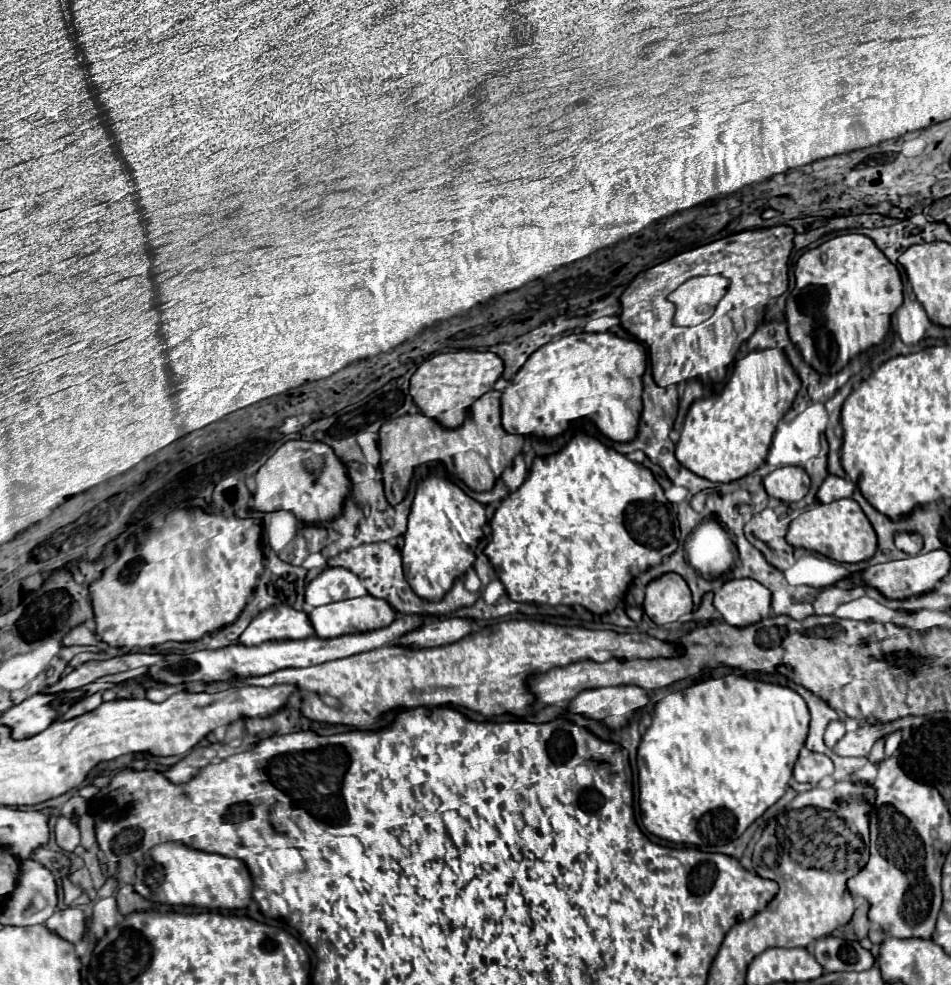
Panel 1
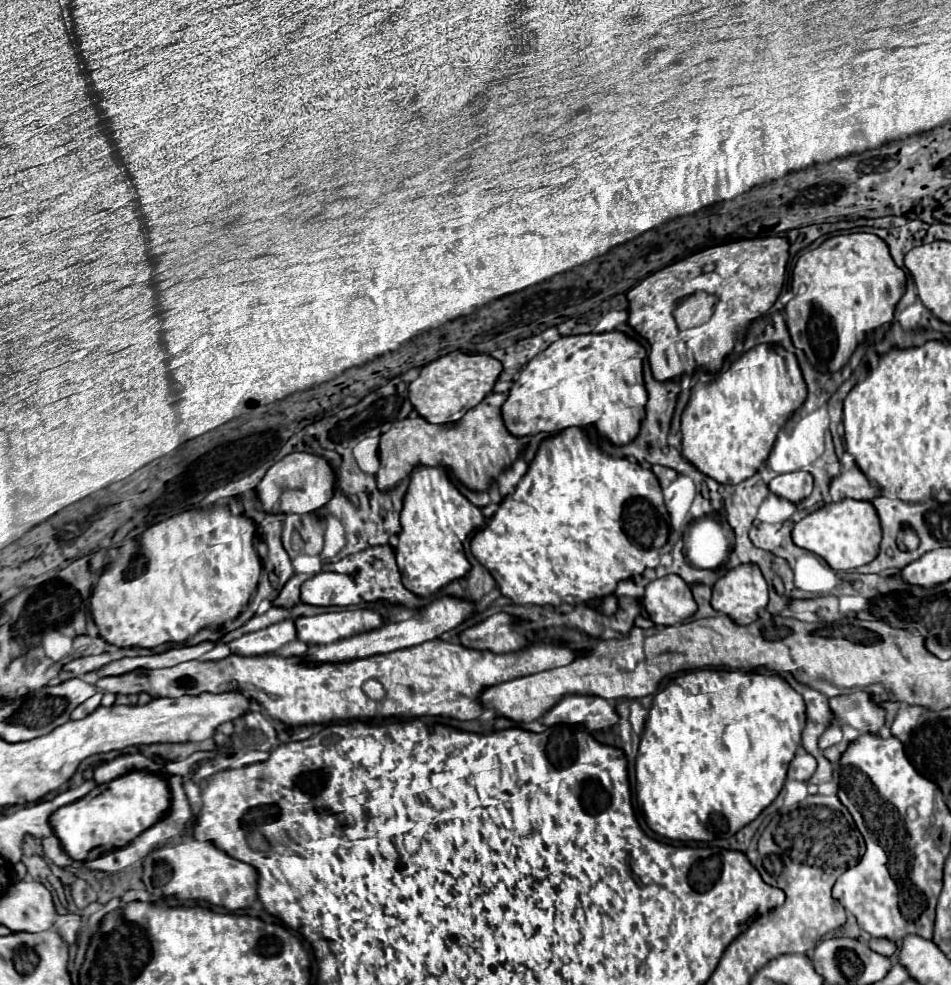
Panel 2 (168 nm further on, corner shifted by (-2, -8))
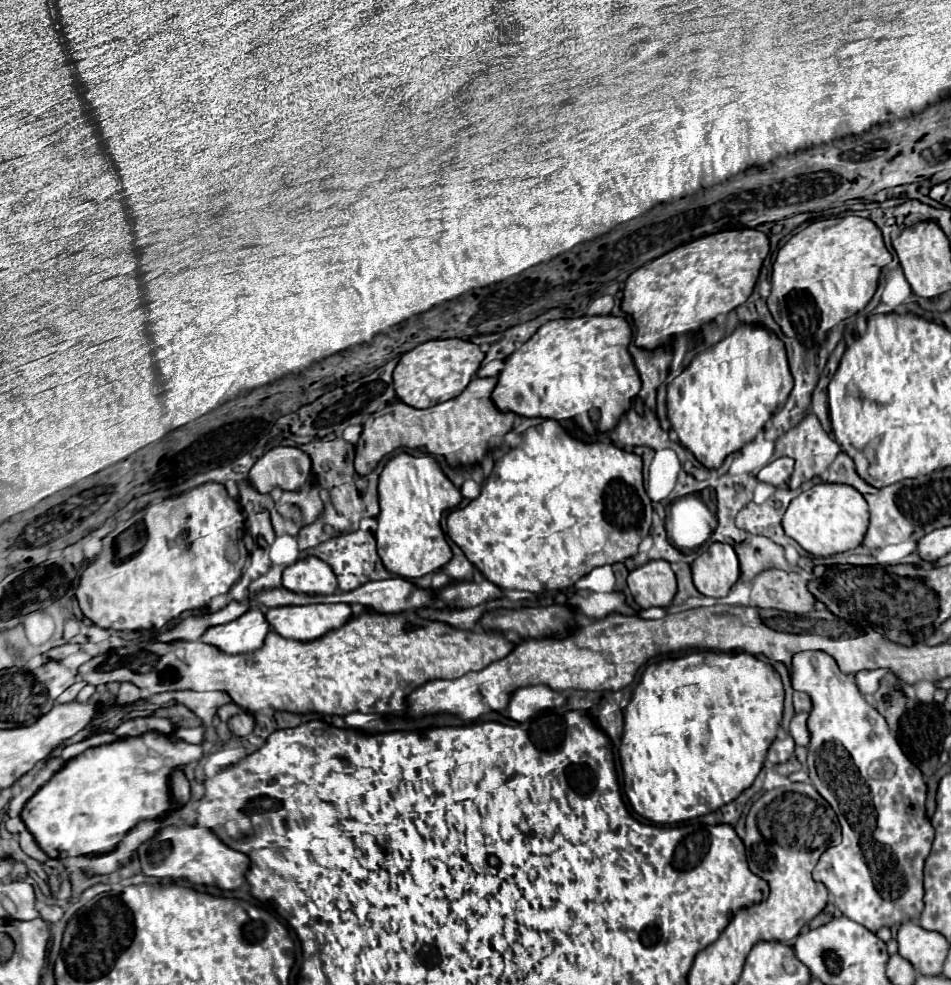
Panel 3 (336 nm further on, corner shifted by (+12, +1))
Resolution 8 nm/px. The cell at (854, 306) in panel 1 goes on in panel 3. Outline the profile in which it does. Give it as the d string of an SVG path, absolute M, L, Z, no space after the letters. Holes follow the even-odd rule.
M827 217L813 221L809 227L793 235L777 253L771 277L771 295L767 307L781 327L781 331L797 339L803 347L811 349L827 339L827 333L843 319L857 315L873 299L879 283L881 269L891 263L891 253L887 251L879 227L863 217Z

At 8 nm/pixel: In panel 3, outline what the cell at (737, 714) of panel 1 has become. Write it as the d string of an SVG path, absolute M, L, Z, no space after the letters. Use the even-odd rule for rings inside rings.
M695 651L651 663L625 707L625 729L619 747L623 789L637 815L659 825L675 825L735 801L763 769L765 753L777 737L783 717L783 683L779 673L749 653Z

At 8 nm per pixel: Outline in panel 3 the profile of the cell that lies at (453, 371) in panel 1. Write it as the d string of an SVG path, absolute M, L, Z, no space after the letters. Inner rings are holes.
M433 339L421 343L413 351L405 353L397 363L393 371L395 393L403 403L415 409L427 409L437 403L449 401L469 385L483 357L485 353L475 343L463 339Z

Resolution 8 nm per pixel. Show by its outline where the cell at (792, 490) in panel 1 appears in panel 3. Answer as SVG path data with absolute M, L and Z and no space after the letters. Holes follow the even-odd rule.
M781 457L781 459L775 459L769 465L765 465L757 473L757 479L763 483L769 483L773 487L781 487L791 479L793 469L795 469L795 461L789 457Z

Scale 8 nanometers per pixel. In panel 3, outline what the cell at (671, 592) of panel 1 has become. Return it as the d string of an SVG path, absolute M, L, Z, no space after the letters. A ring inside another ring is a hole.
M649 561L633 569L627 577L627 585L635 603L641 609L669 607L677 595L677 579L667 561Z

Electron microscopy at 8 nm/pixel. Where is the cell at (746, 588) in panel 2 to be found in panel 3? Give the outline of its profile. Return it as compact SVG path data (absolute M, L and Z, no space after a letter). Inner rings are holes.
M713 543L707 553L699 555L693 565L693 583L701 595L723 599L741 577L741 565L731 545Z

